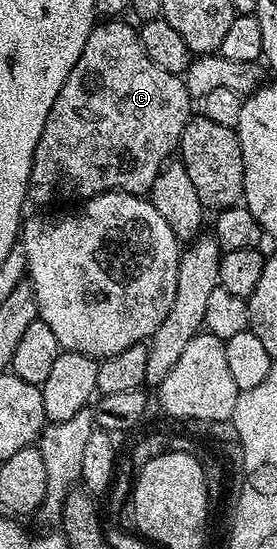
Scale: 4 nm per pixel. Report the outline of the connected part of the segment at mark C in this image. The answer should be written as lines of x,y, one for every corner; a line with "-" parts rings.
106,18
101,22
95,23
94,28
88,34
88,42
84,42
84,51
80,53
80,58
76,58
76,66
72,66
72,74
68,74
68,82
64,82
64,86
60,86
60,94
56,94
56,102
52,102
52,110
48,110
48,118
44,122
44,130
40,134
38,139
38,145
34,151
34,161
32,162
32,170
30,171
30,186
28,189
28,196
31,201
34,200
38,204
50,204
53,200
78,200
77,202
85,202
92,199
94,196
99,196
102,192
109,192
111,190
121,190
123,192
130,192
133,196
141,196
143,194
149,193
152,182
156,182
156,174
160,174
160,170
164,167
167,160
171,159
179,151
180,145
182,143
182,135
184,134
184,126
190,121
192,115
192,109
190,109
190,104
192,104
192,98
188,94
186,89
186,81
177,72
169,72
164,70
160,66
156,66
156,62
152,62
152,58
148,58
148,50
144,50
142,45
142,37
140,35
139,29
135,27
133,23
125,24
125,19
122,18

